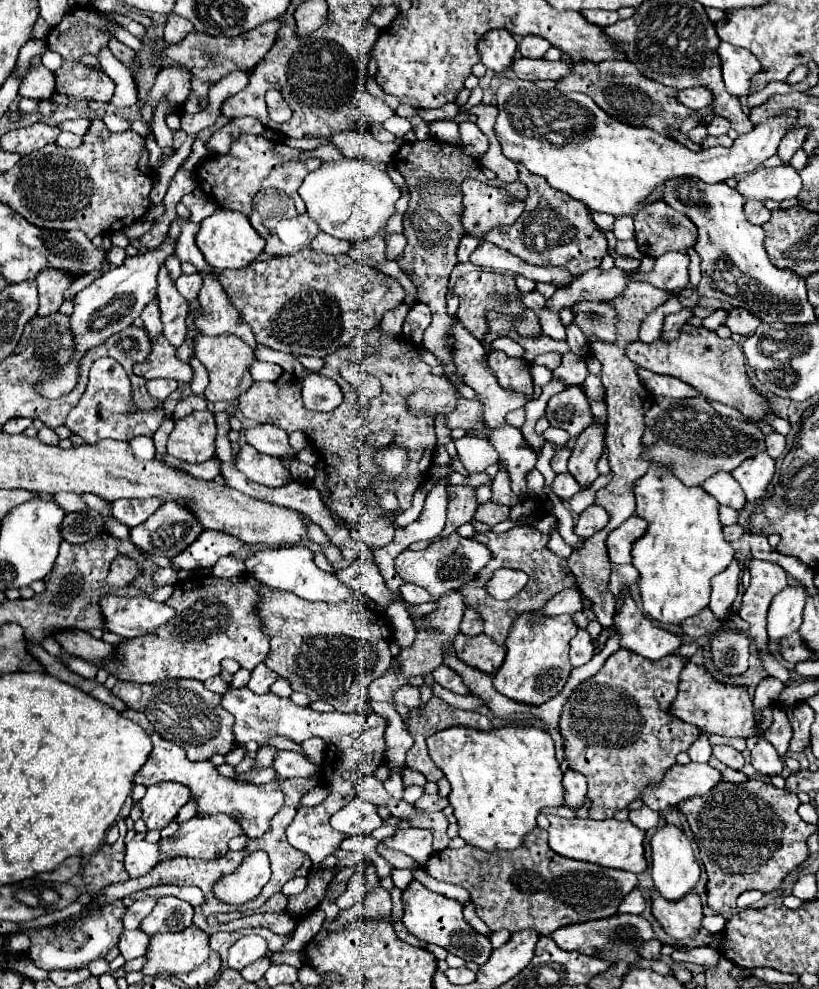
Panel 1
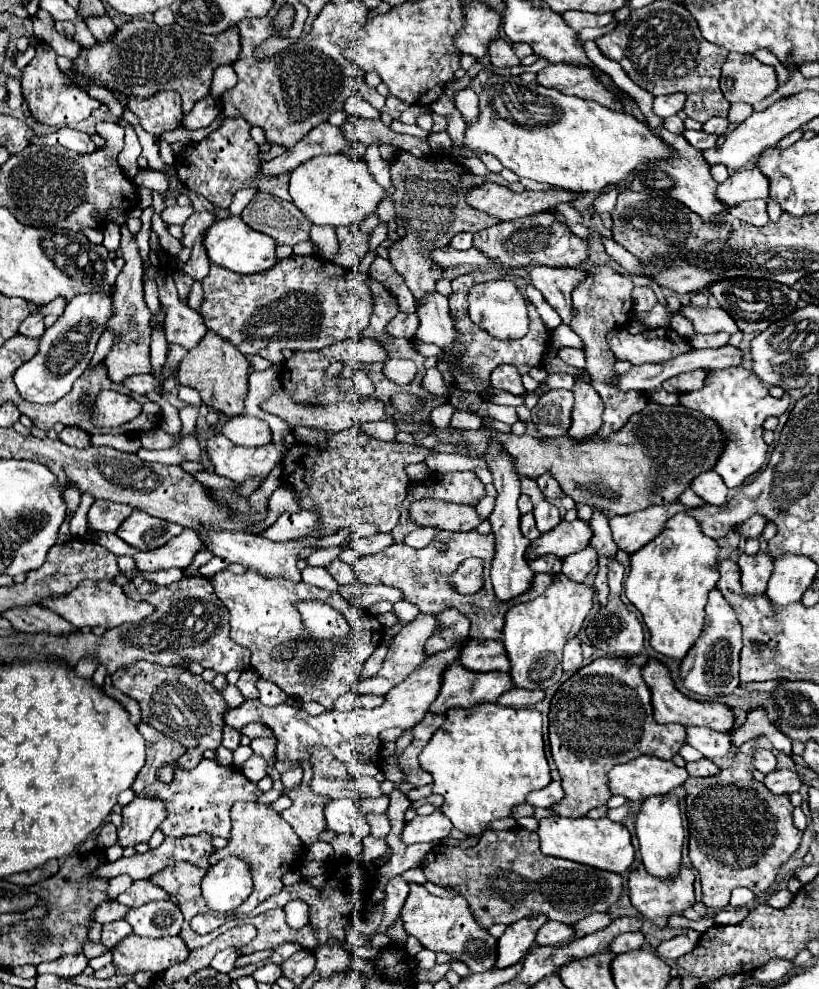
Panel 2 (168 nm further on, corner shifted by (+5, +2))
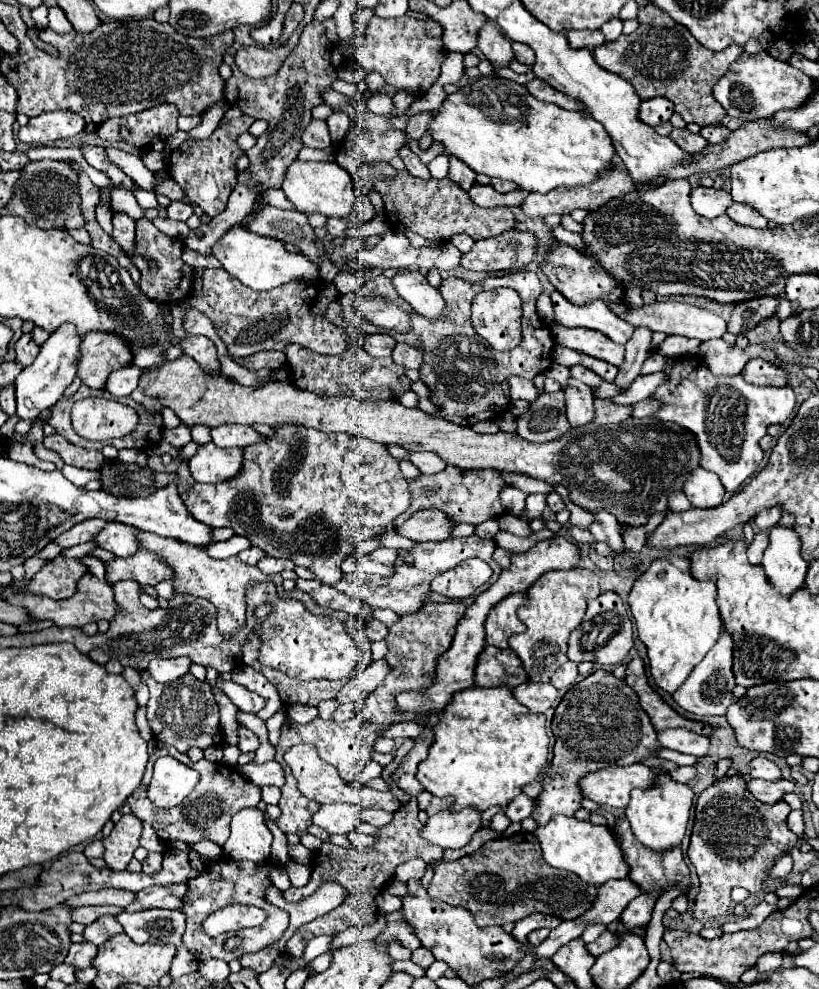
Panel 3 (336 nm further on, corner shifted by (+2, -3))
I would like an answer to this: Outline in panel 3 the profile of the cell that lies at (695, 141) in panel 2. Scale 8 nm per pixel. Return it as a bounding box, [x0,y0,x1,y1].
[671,130,709,154]

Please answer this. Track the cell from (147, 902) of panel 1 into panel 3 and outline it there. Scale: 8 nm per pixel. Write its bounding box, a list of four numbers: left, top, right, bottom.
[73,906,123,926]

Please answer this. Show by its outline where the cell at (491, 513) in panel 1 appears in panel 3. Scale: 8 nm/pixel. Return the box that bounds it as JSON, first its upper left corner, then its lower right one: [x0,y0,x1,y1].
[397,510,455,542]

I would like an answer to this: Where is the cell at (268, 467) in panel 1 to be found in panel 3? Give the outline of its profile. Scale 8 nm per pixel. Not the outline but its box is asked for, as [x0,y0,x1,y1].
[189,442,243,484]

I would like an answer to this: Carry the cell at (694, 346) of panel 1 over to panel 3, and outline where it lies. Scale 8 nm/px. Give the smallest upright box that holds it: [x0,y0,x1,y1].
[551,324,625,366]

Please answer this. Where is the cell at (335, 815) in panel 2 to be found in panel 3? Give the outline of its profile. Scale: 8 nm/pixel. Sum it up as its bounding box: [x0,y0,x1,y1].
[313,804,361,834]

